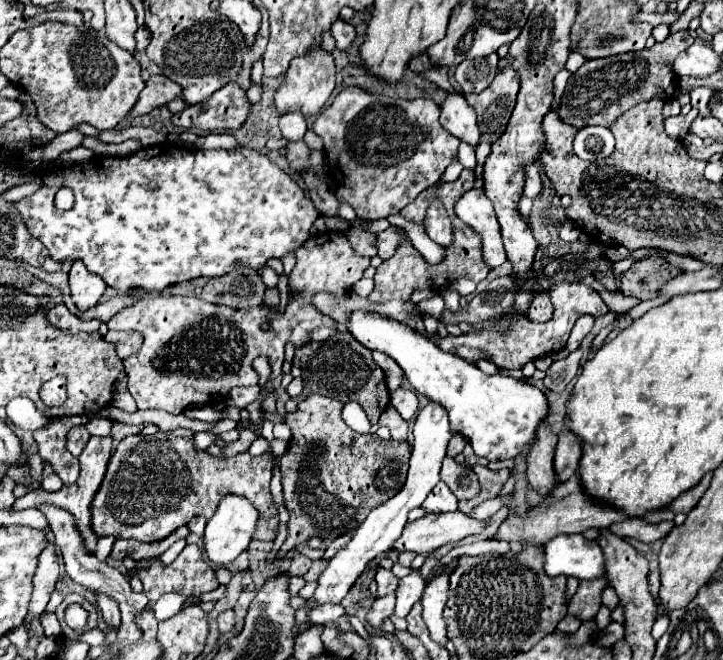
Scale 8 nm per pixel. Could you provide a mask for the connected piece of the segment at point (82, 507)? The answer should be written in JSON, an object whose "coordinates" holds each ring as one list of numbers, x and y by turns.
{"coordinates":[[91,436,87,446,85,446,85,450,79,456,79,460,81,460,81,476,79,476,79,480,73,486,63,486,59,492,45,492,43,488,31,490,25,496,17,498,15,510,37,508,39,504,55,504,55,506,67,510,77,520,77,530,79,530,79,534,83,538,83,546,87,548,89,554,95,554,95,546,97,546,99,536,91,528,91,502,93,502,93,498,95,498,95,494,97,494,97,490,101,486,101,480,105,476,109,458,111,458,111,436]]}

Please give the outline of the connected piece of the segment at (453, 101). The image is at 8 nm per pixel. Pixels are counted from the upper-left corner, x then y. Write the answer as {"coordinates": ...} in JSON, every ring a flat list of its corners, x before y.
{"coordinates":[[447,92,445,102,441,104,441,124,459,140,469,142,471,146,479,144,479,128,475,120,475,110,467,104,463,94]]}

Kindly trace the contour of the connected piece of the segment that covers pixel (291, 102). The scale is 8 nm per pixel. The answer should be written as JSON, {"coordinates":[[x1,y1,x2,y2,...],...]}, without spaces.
{"coordinates":[[315,46,315,50,303,58,295,58,287,70,285,82,281,84,281,88,275,92,275,106,277,112,289,114,289,112,301,112,305,118,317,116,321,112,321,108,325,106,325,102,329,100,331,92,335,88,335,64,333,64,333,56,323,52,319,46]]}

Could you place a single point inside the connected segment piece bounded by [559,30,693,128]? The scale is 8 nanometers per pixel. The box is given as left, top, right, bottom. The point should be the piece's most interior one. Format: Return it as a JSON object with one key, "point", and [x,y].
{"point":[599,92]}

